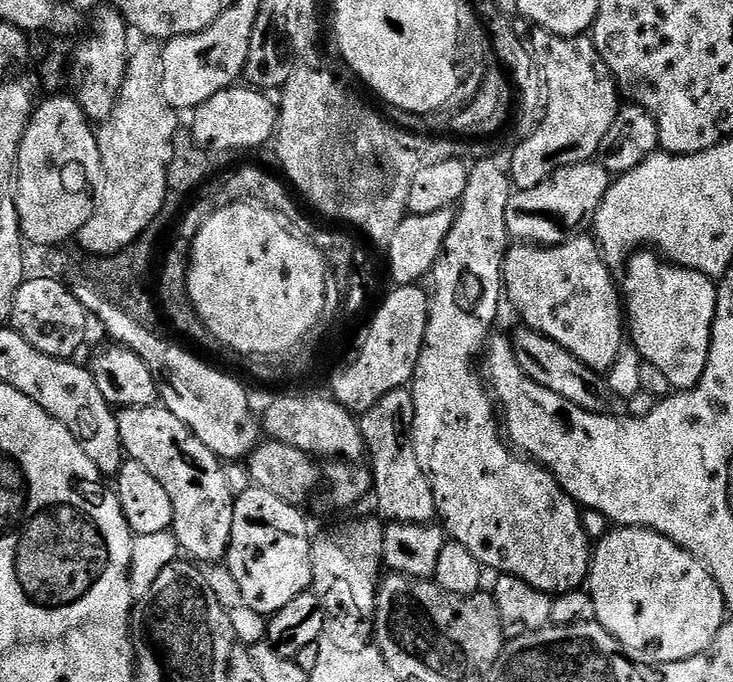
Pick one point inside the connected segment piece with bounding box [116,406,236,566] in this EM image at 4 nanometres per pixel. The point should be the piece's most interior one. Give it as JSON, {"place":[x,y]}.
{"place":[200,492]}

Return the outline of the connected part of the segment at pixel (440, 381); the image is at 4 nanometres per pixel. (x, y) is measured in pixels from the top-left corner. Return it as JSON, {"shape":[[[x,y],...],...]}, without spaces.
{"shape":[[[489,158],[477,159],[475,163],[469,167],[468,181],[466,182],[466,194],[462,194],[460,203],[455,209],[456,217],[454,218],[454,226],[450,226],[450,234],[446,238],[442,254],[430,273],[432,288],[430,287],[426,338],[424,339],[422,354],[418,358],[418,366],[416,367],[416,372],[412,376],[412,383],[410,385],[410,391],[414,398],[412,441],[414,442],[414,454],[418,454],[418,466],[422,466],[422,470],[430,482],[430,490],[434,490],[436,515],[445,533],[447,533],[455,543],[466,546],[466,550],[470,550],[470,554],[474,554],[474,558],[478,558],[478,562],[485,569],[491,570],[491,568],[493,568],[493,573],[522,578],[522,582],[530,582],[530,586],[534,586],[538,590],[542,590],[543,592],[548,593],[549,596],[555,598],[562,594],[566,594],[567,592],[574,592],[585,587],[588,571],[592,565],[594,544],[593,541],[589,540],[588,532],[584,528],[580,505],[577,504],[576,501],[571,500],[569,496],[564,493],[563,486],[552,477],[552,473],[549,472],[547,468],[543,468],[541,464],[537,464],[535,460],[523,454],[517,454],[506,443],[505,437],[502,435],[501,425],[498,423],[497,405],[494,403],[493,397],[490,395],[489,389],[486,387],[481,373],[478,371],[478,361],[481,359],[482,353],[485,351],[486,345],[494,332],[492,327],[495,326],[496,315],[500,312],[500,300],[502,304],[504,256],[507,254],[510,247],[510,237],[506,230],[506,202],[510,202],[510,198],[514,191],[514,185],[510,179],[509,173],[505,171],[505,169],[503,172],[494,161],[488,159]]]}

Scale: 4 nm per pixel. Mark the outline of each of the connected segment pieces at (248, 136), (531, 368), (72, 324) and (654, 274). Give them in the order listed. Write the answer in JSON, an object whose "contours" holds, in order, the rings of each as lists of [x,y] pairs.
{"contours":[[[[233,86],[214,94],[210,102],[191,113],[190,135],[199,148],[213,154],[220,152],[248,152],[260,148],[275,137],[278,127],[278,108],[271,95],[251,86]]],[[[520,326],[516,333],[511,333],[510,339],[518,366],[522,366],[524,373],[534,378],[538,386],[554,390],[554,394],[587,412],[604,412],[607,409],[610,388],[601,373],[574,358],[565,348],[558,346],[558,342],[527,326]]],[[[30,278],[23,280],[12,299],[12,314],[10,326],[34,350],[38,350],[47,356],[53,356],[59,360],[72,360],[75,352],[84,344],[88,336],[88,312],[78,302],[71,287],[60,278]]],[[[652,250],[633,252],[622,275],[631,347],[643,363],[658,366],[674,390],[695,388],[706,370],[712,345],[717,281],[701,272],[665,262]]]]}

